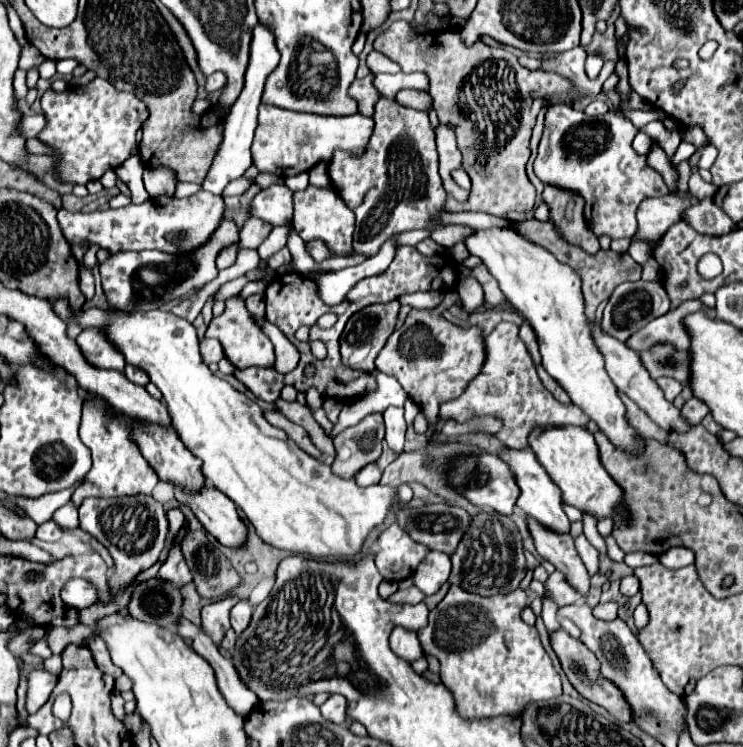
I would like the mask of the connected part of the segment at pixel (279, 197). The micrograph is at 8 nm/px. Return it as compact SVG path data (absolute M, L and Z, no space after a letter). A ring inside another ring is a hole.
M272 184L258 192L252 202L252 216L270 222L272 226L284 226L292 222L292 196L294 192L284 184Z

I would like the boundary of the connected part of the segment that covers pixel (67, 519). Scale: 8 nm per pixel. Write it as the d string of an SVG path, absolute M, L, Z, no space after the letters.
M68 502L68 504L62 506L62 508L58 508L58 510L52 514L50 520L52 520L52 522L56 520L56 524L60 524L62 530L74 530L74 528L80 526L80 524L78 524L78 510L72 508L72 502Z

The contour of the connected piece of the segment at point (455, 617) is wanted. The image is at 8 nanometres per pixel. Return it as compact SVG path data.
M450 586L446 598L434 610L430 610L428 626L418 630L418 640L424 656L434 656L440 660L442 684L452 692L454 708L460 714L460 718L480 720L500 714L516 716L532 702L558 698L562 694L560 676L554 670L546 650L542 648L538 630L524 624L520 618L520 612L526 606L530 606L530 598L522 588L510 594L494 594L490 598L484 598L470 594L458 586Z

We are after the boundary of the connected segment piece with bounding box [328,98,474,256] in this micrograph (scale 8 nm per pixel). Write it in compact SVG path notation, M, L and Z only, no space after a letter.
M380 98L374 112L374 134L368 142L364 156L354 158L348 152L336 152L328 166L328 174L332 178L332 186L336 194L348 204L348 208L356 214L356 232L354 232L354 254L362 252L366 256L374 256L380 246L396 232L404 230L430 230L430 236L436 244L444 248L452 248L456 242L464 242L474 230L464 224L440 224L438 216L444 214L446 190L442 186L442 178L438 174L438 152L434 142L434 132L430 128L428 116L424 112L416 112L412 108L404 108L392 100Z

